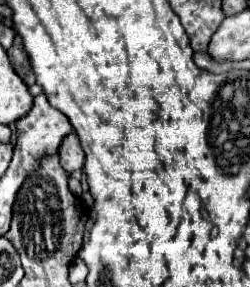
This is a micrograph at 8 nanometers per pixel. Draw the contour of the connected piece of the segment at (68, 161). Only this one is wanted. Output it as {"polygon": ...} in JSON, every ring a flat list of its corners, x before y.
{"polygon":[[74,131,68,133,66,139,62,139,58,155,60,155,60,165,66,173,72,173,72,171,78,171,84,167,84,151,82,151,80,141]]}

